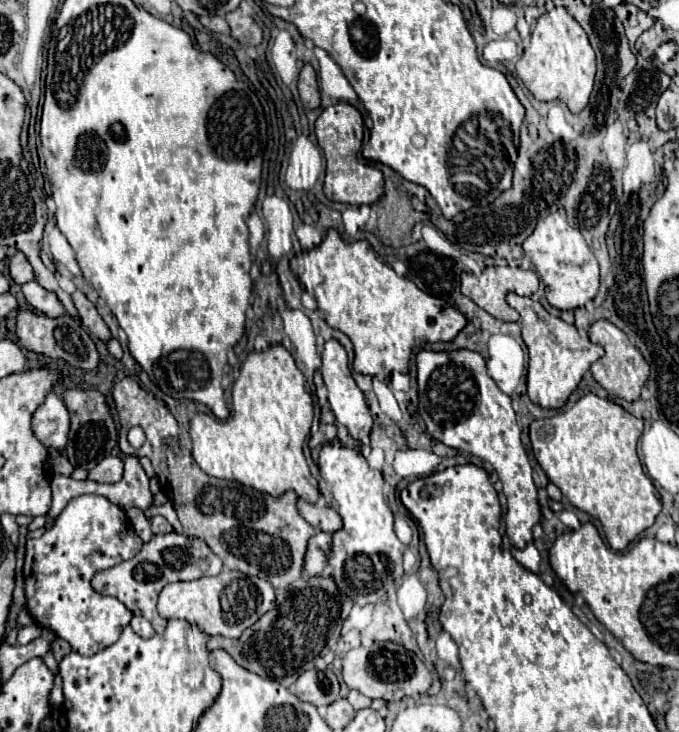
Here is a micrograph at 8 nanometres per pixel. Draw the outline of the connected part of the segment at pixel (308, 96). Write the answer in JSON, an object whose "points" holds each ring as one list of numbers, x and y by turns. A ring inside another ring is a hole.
{"points":[[304,64,300,70,300,78,298,78,298,92,300,92,300,100,304,104,304,108,314,110,320,106,320,90,318,90,318,80,316,80,316,72,310,64]]}

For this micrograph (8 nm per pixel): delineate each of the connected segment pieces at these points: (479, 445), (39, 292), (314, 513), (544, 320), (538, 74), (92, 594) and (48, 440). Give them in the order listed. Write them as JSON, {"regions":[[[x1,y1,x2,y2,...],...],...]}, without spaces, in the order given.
{"regions":[[[422,350,416,356,418,364,418,412,426,422,428,434,456,450,470,452,492,464,498,472,502,490,508,500,506,534,516,548,524,548,532,542,532,528,540,522,538,492,532,480,532,466,516,424,512,400,504,394,496,382,488,376,486,360,472,350,456,352,428,352]],[[38,282,22,284,22,292,24,292,26,300,30,302,30,306,40,310,42,314,46,314,50,318,66,314,66,310,64,310,62,302,58,300,58,296,54,292,48,292,46,288,42,288]],[[298,500,298,512,300,516,314,526,318,532,338,532,342,528,342,520,340,514,328,506,318,506,318,504,310,504,306,500]],[[518,294,506,296,508,304,518,310,522,338,528,348,530,364,528,364,528,396,534,404,542,408,562,408,568,396,574,392,582,376,590,370,590,366,604,354,604,350,592,344,586,336,580,336,574,324,568,324,552,314,548,314,540,302,532,298,522,298]],[[556,6,538,18,532,30,530,46,518,60,516,72,536,100,562,100,570,112,582,112,589,103,594,86,596,56,580,24,566,12,566,8]],[[82,494,76,496,76,500,70,500,38,540,30,538,26,542,26,608,36,624,52,630,82,656,92,656,114,644,124,626,130,624,132,612,118,598,98,594,90,586,90,580,96,572,136,556,142,544,144,542,136,536,126,512,108,498]],[[50,392,46,402,34,412,34,418,32,418,34,436,46,448,64,450,68,444,68,428,70,428,68,410,64,402,54,392]]]}

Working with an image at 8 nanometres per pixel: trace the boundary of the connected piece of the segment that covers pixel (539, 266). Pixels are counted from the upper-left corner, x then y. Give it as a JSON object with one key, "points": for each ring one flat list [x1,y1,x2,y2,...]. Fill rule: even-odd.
{"points":[[558,210,554,214,548,214,544,220,538,220,534,232,522,242,522,248,526,252,526,256,530,256,538,276,542,278,544,286,546,286,546,300,560,310,574,310,574,308,582,308,588,300,592,300,598,292,598,260,594,258,590,246,586,244,584,236,580,234,580,230,572,228,566,222,566,214,564,210]]}

